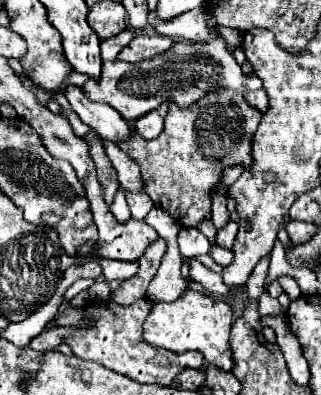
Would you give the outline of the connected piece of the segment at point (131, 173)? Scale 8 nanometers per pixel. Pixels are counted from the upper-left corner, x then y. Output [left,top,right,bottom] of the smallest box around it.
[104,140,144,192]

